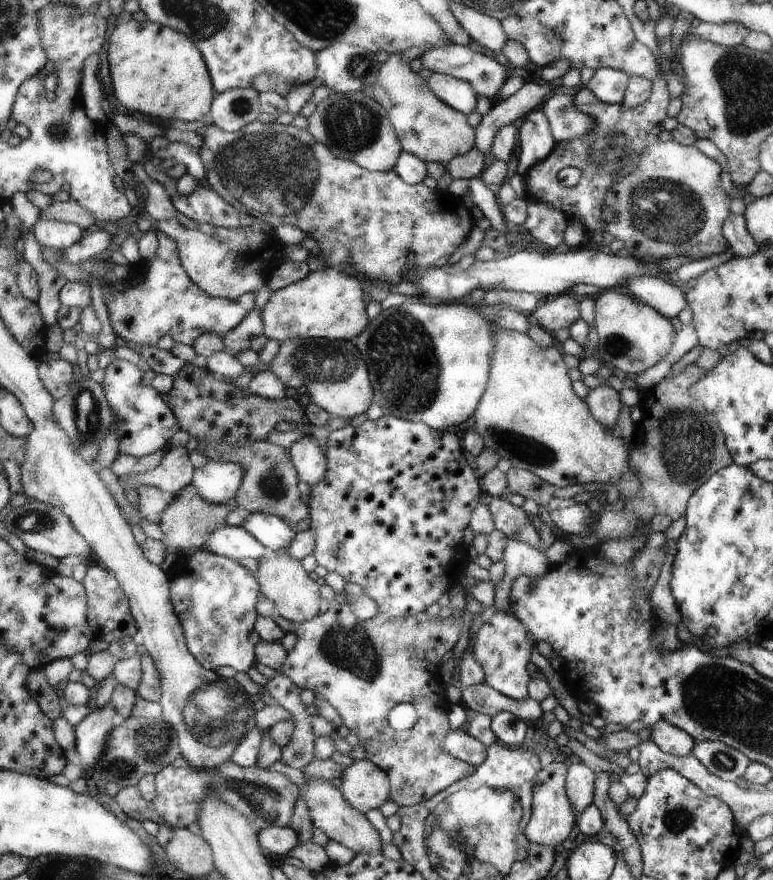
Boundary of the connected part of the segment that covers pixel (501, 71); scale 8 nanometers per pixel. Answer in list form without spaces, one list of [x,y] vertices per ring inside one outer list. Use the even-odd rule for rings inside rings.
[[[455,43],[448,44],[444,48],[427,49],[420,56],[422,66],[434,73],[443,73],[460,80],[466,80],[474,88],[478,96],[487,98],[492,105],[496,105],[497,97],[501,93],[504,84],[509,79],[512,72],[498,64],[491,54],[485,52],[473,51],[470,46],[458,45]]]

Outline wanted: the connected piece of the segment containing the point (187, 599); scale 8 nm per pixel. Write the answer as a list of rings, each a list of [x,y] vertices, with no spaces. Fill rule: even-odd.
[[[199,549],[192,556],[178,556],[177,561],[168,571],[168,576],[173,609],[181,620],[186,646],[194,659],[206,670],[229,666],[238,672],[247,672],[256,661],[255,646],[250,644],[248,636],[258,620],[257,604],[258,598],[262,596],[261,586],[252,571],[233,559]]]

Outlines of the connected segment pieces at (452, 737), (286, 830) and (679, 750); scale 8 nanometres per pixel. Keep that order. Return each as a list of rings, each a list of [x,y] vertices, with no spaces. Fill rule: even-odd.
[[[452,730],[444,736],[442,750],[474,767],[482,764],[486,758],[486,746],[461,730]]]
[[[278,823],[266,829],[258,829],[258,844],[263,852],[275,859],[284,858],[290,850],[300,846],[303,838],[294,832],[292,826],[280,827]]]
[[[660,721],[650,728],[650,741],[663,752],[678,757],[691,755],[696,744],[690,734],[665,721]]]

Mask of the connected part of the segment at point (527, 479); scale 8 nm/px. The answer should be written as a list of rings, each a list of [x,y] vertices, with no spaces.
[[[515,467],[507,472],[508,491],[522,495],[534,505],[544,507],[552,501],[556,487],[543,482],[536,474]]]

